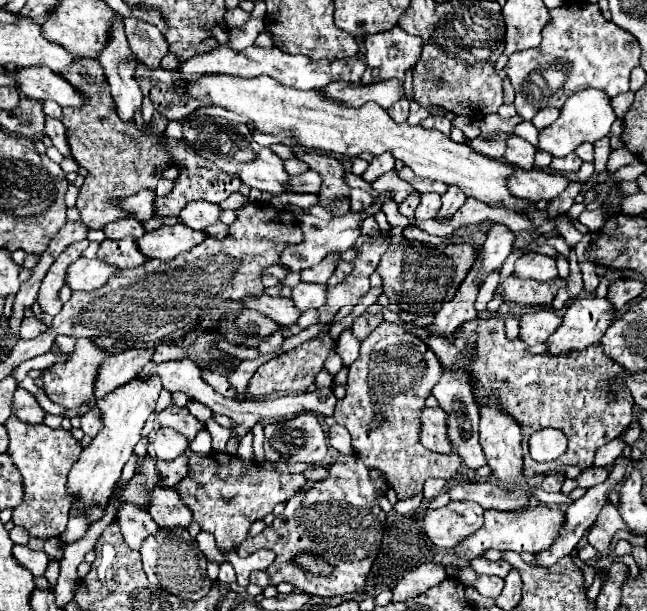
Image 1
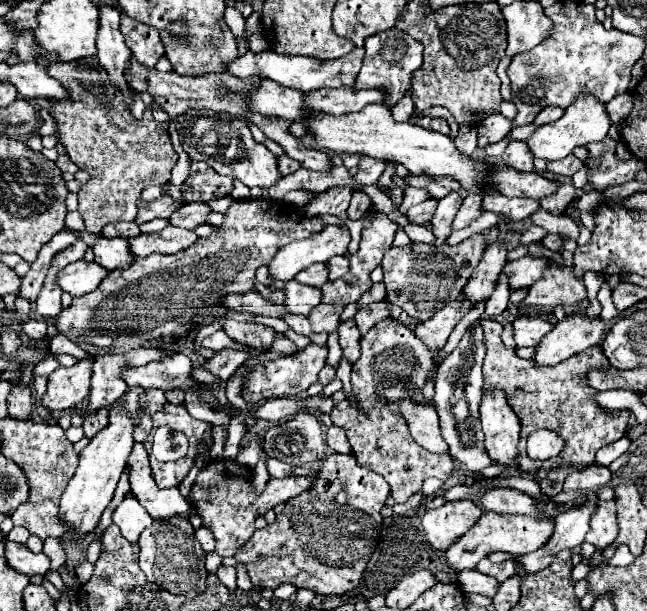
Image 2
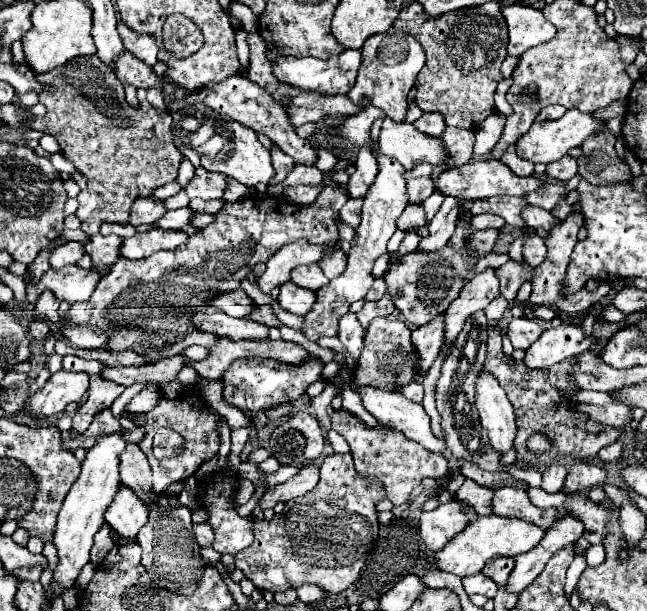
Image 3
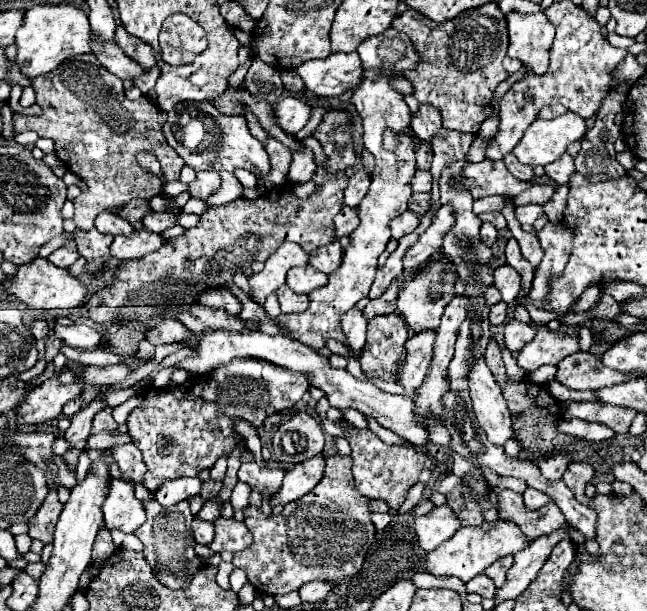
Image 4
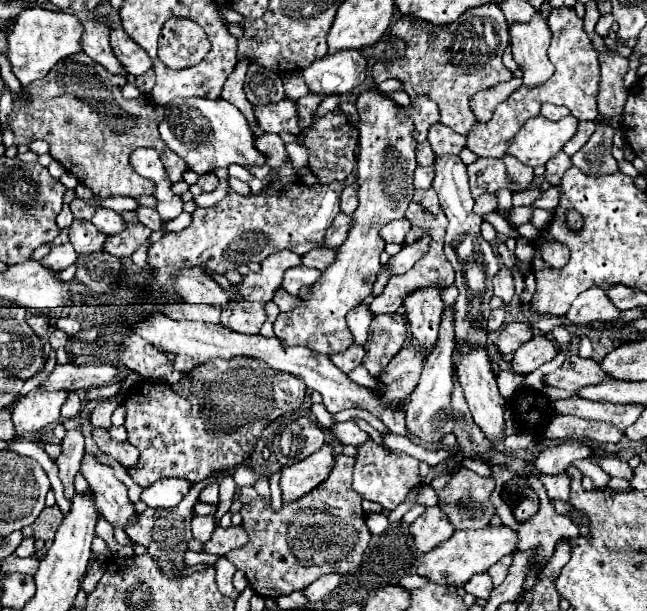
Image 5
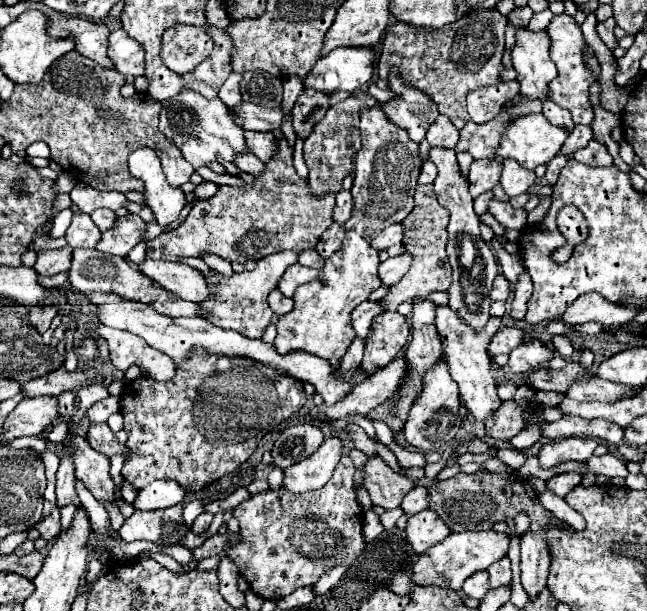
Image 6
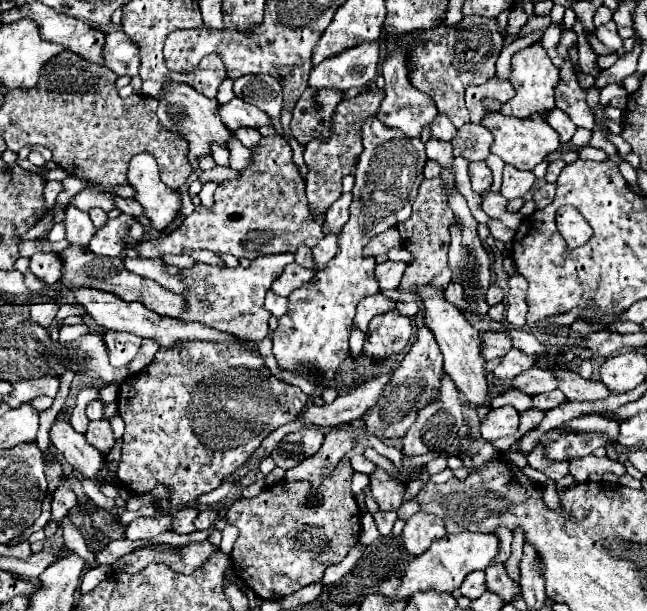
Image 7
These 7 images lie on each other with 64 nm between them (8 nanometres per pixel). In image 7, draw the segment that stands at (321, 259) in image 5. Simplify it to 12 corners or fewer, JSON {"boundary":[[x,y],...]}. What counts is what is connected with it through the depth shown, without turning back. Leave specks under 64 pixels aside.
{"boundary":[[310,248],[296,250],[296,262],[304,268],[316,268]]}

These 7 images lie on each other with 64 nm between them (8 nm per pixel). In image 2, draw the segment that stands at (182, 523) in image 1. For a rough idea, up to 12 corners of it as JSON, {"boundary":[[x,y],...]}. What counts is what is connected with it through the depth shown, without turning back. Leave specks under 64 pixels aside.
{"boundary":[[148,452],[128,458],[132,494],[152,520],[192,516],[178,488],[158,488]]}

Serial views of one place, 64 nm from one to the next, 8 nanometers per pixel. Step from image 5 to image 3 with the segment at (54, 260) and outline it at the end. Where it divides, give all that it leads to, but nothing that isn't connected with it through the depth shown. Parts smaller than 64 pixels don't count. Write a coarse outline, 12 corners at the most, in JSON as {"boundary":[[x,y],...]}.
{"boundary":[[68,242],[52,252],[50,266],[58,270],[78,264],[82,242]]}

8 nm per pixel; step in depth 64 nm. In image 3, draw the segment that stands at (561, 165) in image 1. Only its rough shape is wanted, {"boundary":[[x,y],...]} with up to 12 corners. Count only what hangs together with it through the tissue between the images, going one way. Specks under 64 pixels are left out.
{"boundary":[[572,156],[546,166],[548,176],[568,182],[578,164]]}

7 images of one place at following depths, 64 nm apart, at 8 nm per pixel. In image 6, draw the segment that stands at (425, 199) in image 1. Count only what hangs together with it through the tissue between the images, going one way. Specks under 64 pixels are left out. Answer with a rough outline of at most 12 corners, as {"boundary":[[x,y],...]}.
{"boundary":[[396,222],[384,228],[372,240],[372,246],[386,250],[402,244],[404,224]]}

